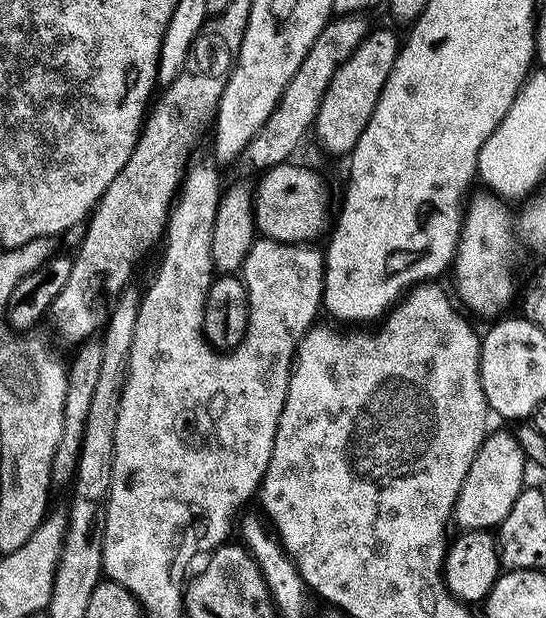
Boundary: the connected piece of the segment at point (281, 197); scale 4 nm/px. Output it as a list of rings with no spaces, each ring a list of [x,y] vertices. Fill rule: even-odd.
[[[288,161],[267,168],[258,178],[259,184],[253,187],[255,229],[262,238],[278,243],[307,243],[328,230],[327,183],[317,172]]]

